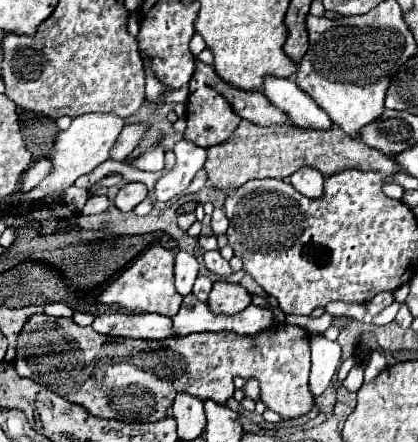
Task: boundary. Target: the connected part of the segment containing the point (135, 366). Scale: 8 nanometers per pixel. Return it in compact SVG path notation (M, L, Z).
M33 314L27 324L23 326L23 330L19 332L19 338L17 338L17 358L37 358L37 362L51 362L53 368L71 368L71 390L67 392L79 392L81 398L77 404L81 404L83 408L87 410L101 410L101 412L133 412L133 422L157 422L161 418L165 418L165 412L167 408L171 406L177 390L183 390L191 396L197 396L201 400L215 400L217 404L225 404L227 398L233 396L233 378L239 376L245 379L256 378L259 380L261 387L261 400L266 404L267 408L283 416L285 420L291 420L291 418L301 418L305 416L311 408L313 408L313 394L309 390L309 368L311 368L311 360L309 360L309 334L305 328L299 328L299 326L291 326L291 324L279 324L275 328L267 328L267 330L261 330L253 336L237 336L235 332L195 332L195 334L189 334L189 336L177 336L177 338L171 338L171 340L131 340L131 338L111 338L111 336L101 336L97 334L91 326L79 326L75 324L71 318L51 318L47 314Z

